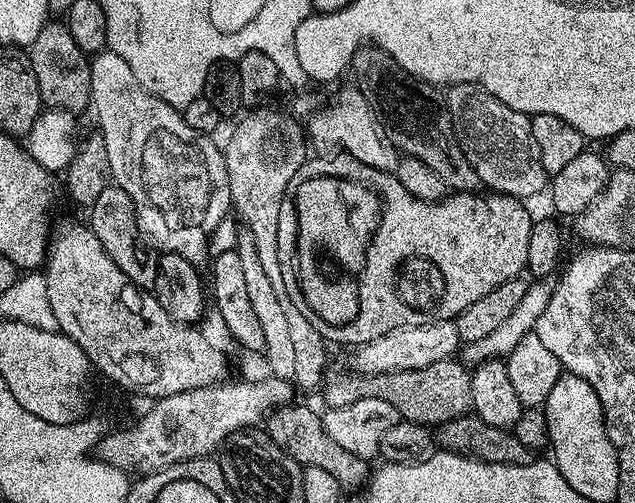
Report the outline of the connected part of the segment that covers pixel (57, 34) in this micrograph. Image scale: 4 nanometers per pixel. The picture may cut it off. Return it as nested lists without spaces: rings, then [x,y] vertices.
[[[49,20],[38,32],[32,46],[27,47],[27,56],[32,62],[34,80],[38,80],[38,92],[41,103],[49,111],[63,112],[73,116],[79,110],[89,109],[90,96],[90,58],[74,44],[74,36],[70,36],[67,25],[60,20]]]

